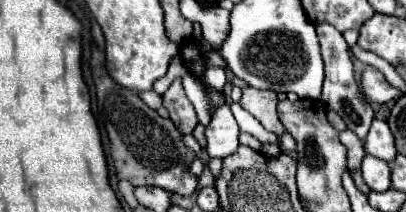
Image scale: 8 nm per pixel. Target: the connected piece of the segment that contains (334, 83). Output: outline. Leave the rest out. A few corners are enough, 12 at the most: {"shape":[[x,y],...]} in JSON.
{"shape":[[317,28],[325,62],[321,100],[361,140],[373,108],[355,80],[349,46]]}

